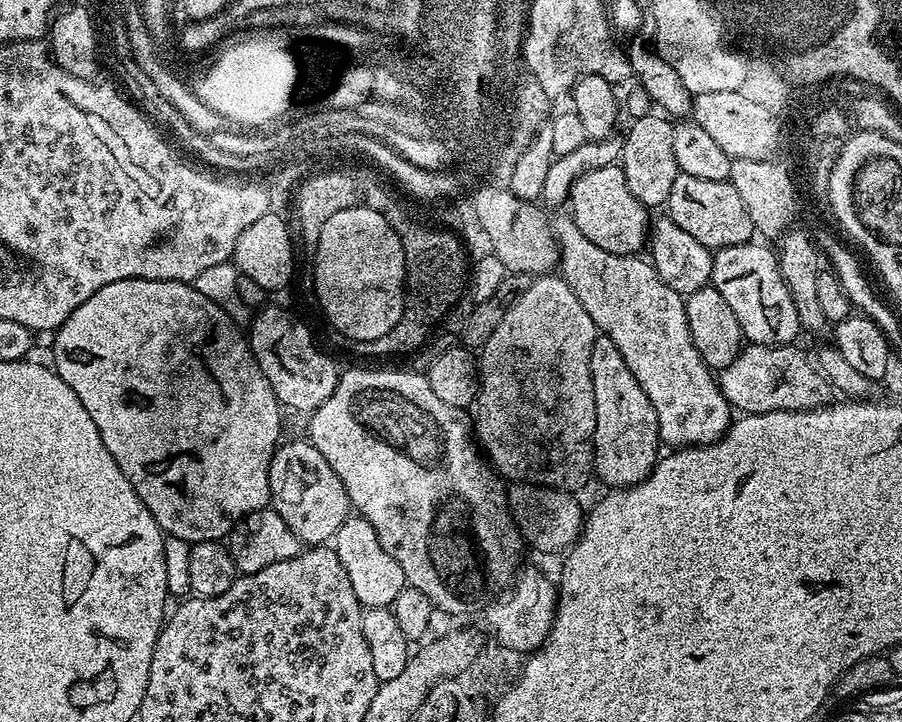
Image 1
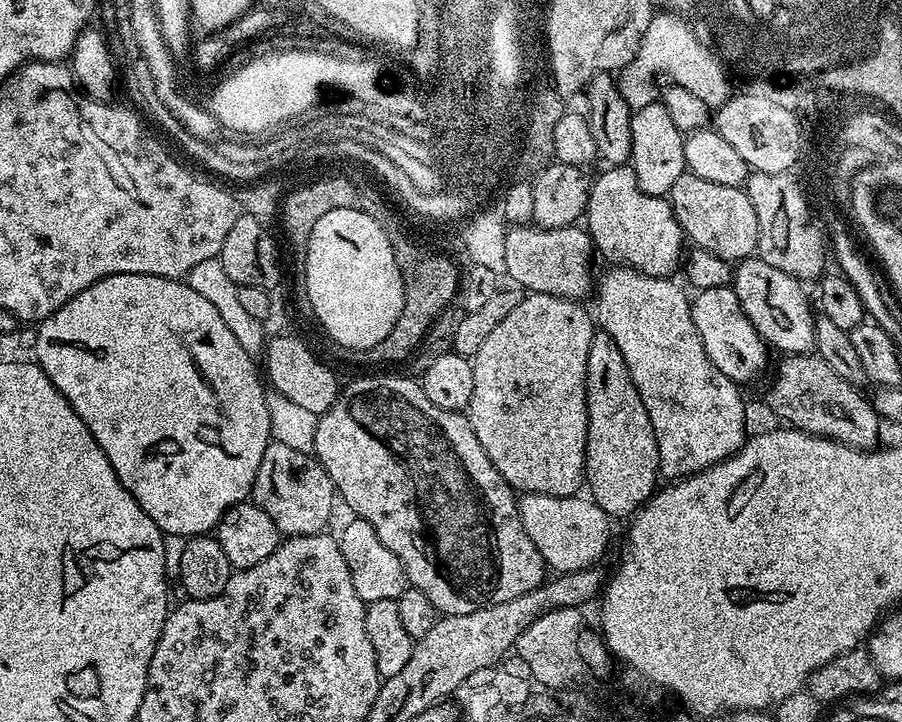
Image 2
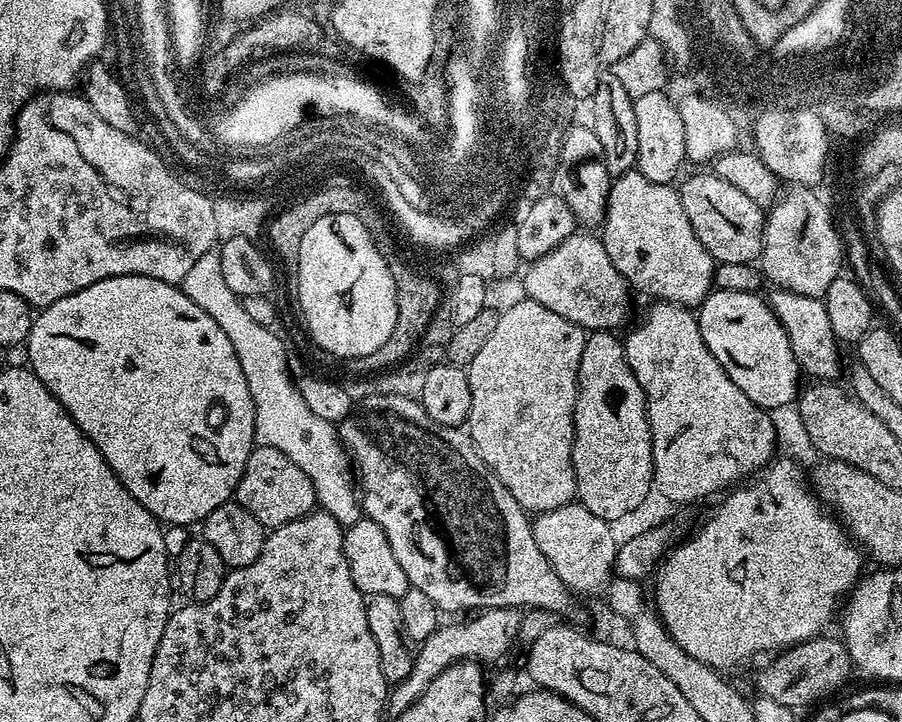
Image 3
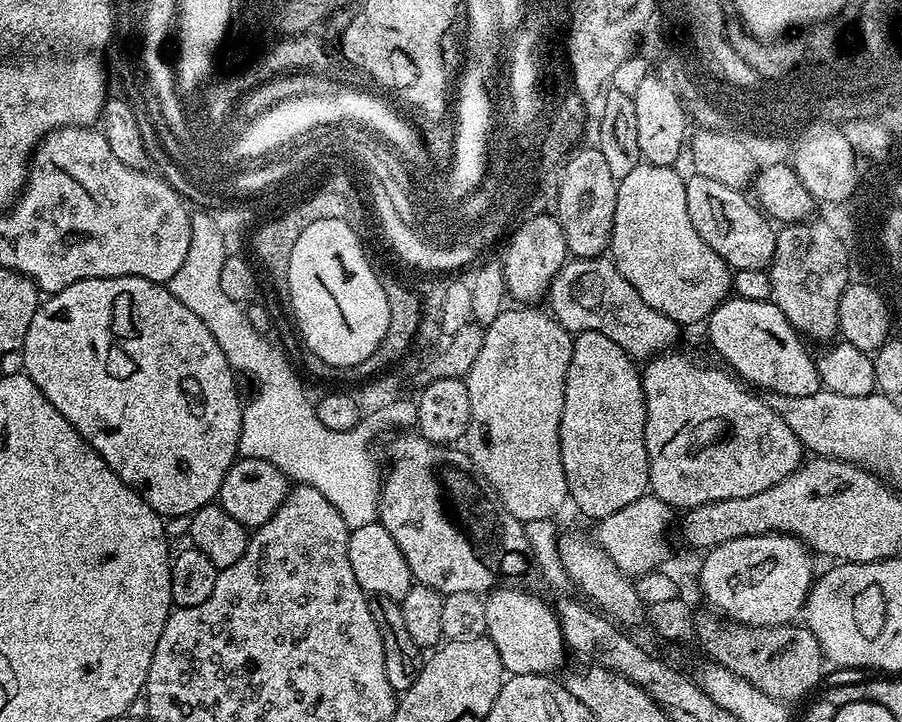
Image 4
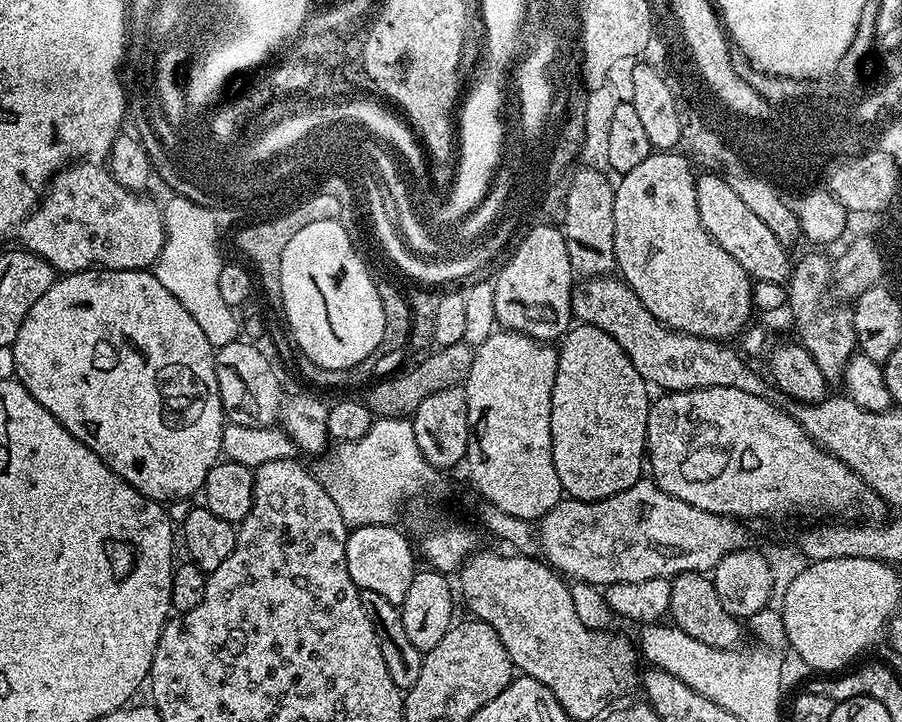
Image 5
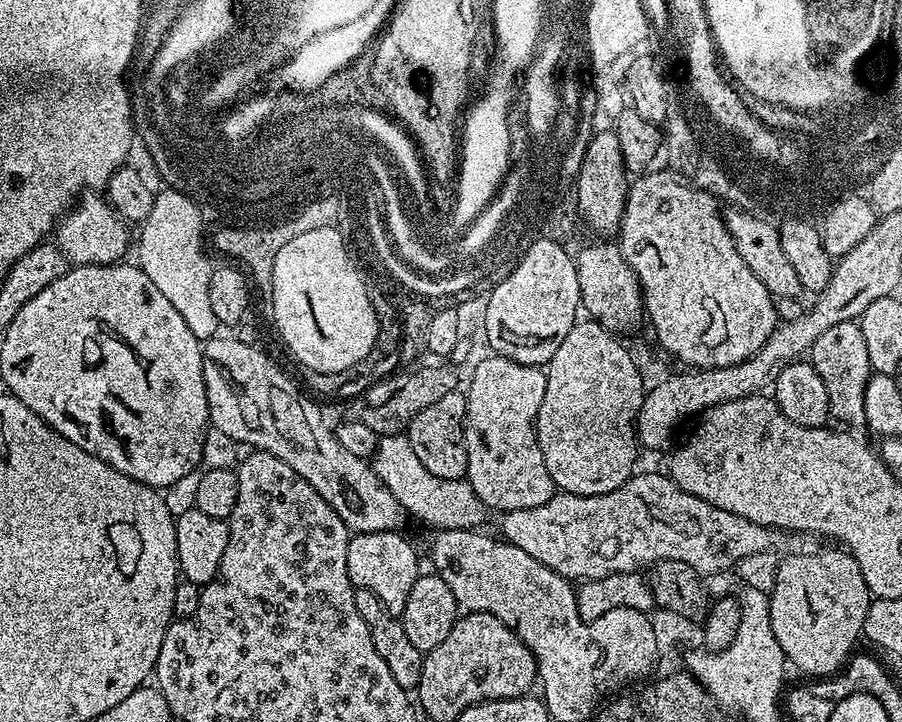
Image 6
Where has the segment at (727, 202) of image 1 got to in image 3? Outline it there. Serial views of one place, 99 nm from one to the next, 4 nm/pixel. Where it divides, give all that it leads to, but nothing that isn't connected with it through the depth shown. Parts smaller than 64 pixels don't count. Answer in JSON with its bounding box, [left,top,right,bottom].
[678,171,765,264]

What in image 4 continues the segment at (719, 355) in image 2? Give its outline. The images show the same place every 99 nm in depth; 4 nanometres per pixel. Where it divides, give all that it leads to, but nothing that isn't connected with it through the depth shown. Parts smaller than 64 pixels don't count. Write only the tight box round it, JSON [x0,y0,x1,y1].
[706,298,821,398]

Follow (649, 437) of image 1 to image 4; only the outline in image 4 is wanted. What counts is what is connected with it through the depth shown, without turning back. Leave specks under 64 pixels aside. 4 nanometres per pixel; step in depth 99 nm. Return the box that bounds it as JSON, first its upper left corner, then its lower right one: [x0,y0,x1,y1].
[560,333,649,522]

